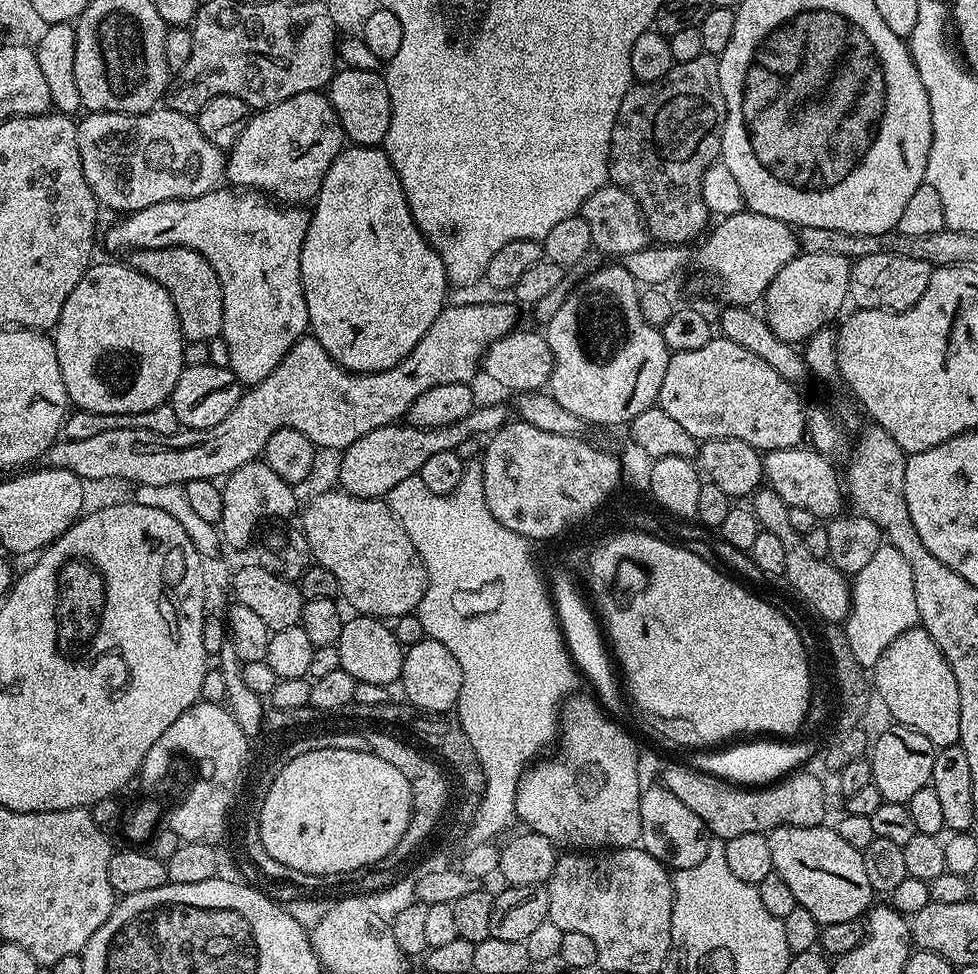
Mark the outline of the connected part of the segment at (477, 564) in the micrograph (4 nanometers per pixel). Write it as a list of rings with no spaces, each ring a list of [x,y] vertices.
[[[469,471],[465,480],[448,496],[439,496],[430,490],[426,490],[426,486],[420,481],[419,475],[414,475],[406,478],[406,482],[398,482],[398,486],[394,486],[394,490],[388,492],[386,503],[390,511],[398,518],[402,530],[406,530],[410,542],[414,542],[416,552],[420,555],[420,559],[423,560],[424,569],[428,575],[428,585],[422,594],[422,602],[418,602],[414,614],[418,618],[418,622],[422,622],[425,637],[442,642],[442,646],[446,646],[446,650],[450,650],[450,654],[454,654],[454,658],[458,658],[458,666],[462,666],[462,690],[458,694],[454,715],[457,722],[462,726],[462,730],[466,730],[466,738],[470,738],[470,746],[474,746],[474,750],[478,754],[478,762],[484,771],[484,793],[481,796],[481,804],[473,816],[473,822],[468,828],[466,840],[469,845],[487,844],[495,841],[497,839],[495,836],[499,832],[506,831],[511,826],[512,820],[514,824],[517,819],[516,784],[529,765],[541,755],[539,752],[543,748],[550,747],[549,749],[551,749],[557,743],[558,721],[562,705],[569,696],[577,691],[578,669],[573,664],[572,656],[568,652],[567,642],[560,630],[556,610],[553,607],[553,599],[549,593],[549,585],[543,575],[540,577],[540,572],[536,569],[535,562],[532,561],[533,545],[525,536],[519,536],[510,530],[506,530],[506,526],[502,526],[502,522],[498,522],[498,518],[494,518],[494,514],[490,514],[484,497],[483,471]]]

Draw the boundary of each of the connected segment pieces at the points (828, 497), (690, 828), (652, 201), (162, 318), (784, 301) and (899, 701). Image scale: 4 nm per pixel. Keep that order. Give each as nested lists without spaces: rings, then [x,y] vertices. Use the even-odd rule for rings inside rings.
[[[811,446],[787,448],[786,450],[770,450],[763,453],[764,479],[767,487],[782,498],[789,508],[799,506],[802,510],[810,510],[818,518],[835,518],[841,515],[843,504],[846,504],[846,492],[842,480],[836,477],[833,461],[822,455]]]
[[[656,782],[643,789],[640,794],[640,813],[642,814],[642,834],[639,847],[649,852],[658,862],[662,862],[669,870],[698,866],[706,858],[706,850],[710,850],[713,837],[708,828],[684,805],[675,794],[665,788],[663,783]]]
[[[704,51],[691,62],[673,63],[665,76],[649,84],[633,83],[628,89],[612,131],[608,155],[611,183],[626,190],[638,202],[649,237],[661,245],[691,245],[691,240],[705,235],[710,213],[702,202],[702,174],[721,155],[720,143],[726,122],[726,102],[720,85],[720,61]]]
[[[96,262],[89,266],[86,274],[82,274],[82,282],[74,286],[70,298],[66,298],[66,306],[62,306],[62,314],[54,329],[54,343],[66,394],[81,412],[136,416],[140,412],[154,410],[154,406],[165,403],[171,397],[174,382],[178,382],[186,367],[186,341],[174,302],[170,302],[170,294],[166,294],[158,282],[124,262]]]
[[[800,252],[790,262],[786,262],[762,297],[762,315],[768,321],[770,330],[774,330],[782,342],[793,346],[807,342],[815,332],[832,322],[828,320],[834,319],[836,315],[839,317],[845,311],[844,304],[849,303],[851,269],[850,261],[838,254]]]
[[[917,626],[906,630],[886,646],[874,669],[874,692],[886,702],[895,723],[926,734],[937,750],[959,744],[958,682],[954,682],[954,670],[926,629]]]

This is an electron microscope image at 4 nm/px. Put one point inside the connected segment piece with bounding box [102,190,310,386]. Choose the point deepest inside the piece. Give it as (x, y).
(255, 245)

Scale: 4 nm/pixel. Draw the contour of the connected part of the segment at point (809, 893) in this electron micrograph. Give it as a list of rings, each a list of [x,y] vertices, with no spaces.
[[[783,824],[767,833],[767,838],[770,855],[774,857],[772,870],[790,886],[797,905],[810,910],[822,926],[860,920],[869,911],[874,891],[866,875],[863,851],[844,841],[835,827]]]

